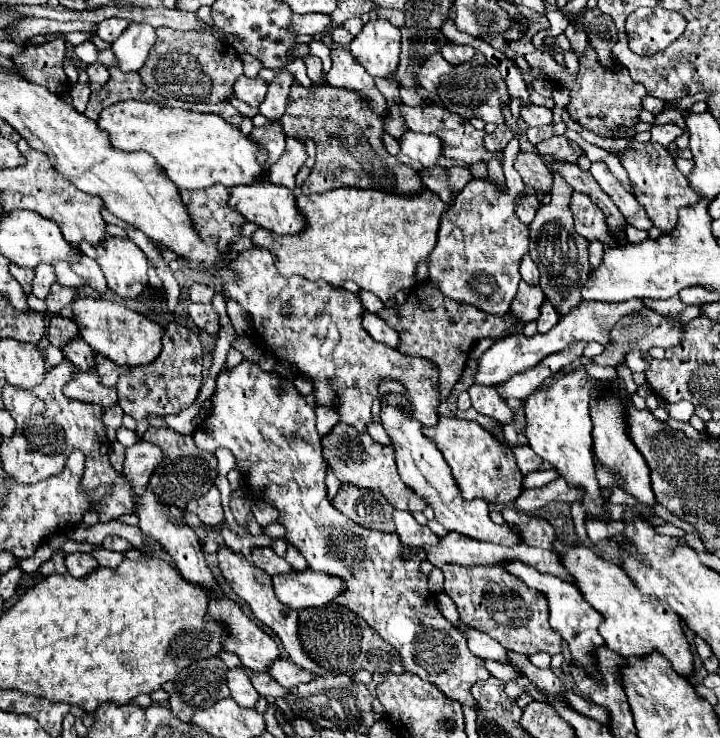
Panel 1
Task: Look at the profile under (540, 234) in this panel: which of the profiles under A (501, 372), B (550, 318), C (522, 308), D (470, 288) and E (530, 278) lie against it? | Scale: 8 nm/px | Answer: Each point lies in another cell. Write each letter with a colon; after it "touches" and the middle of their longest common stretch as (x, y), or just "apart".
A: touches (572, 307)
B: touches (554, 305)
C: touches (543, 291)
D: touches (528, 240)
E: touches (537, 268)

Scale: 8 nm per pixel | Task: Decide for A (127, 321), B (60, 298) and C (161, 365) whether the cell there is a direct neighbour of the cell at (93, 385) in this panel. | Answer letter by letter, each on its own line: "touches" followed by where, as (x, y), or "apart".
A: apart
B: apart
C: touches (116, 394)

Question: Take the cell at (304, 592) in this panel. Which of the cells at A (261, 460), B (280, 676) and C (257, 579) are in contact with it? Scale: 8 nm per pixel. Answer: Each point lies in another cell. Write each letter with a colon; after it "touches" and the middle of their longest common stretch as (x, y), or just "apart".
A: touches (331, 575)
B: apart
C: touches (279, 599)

